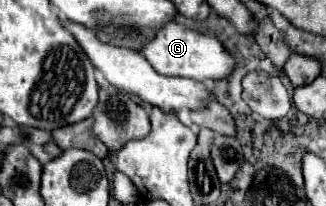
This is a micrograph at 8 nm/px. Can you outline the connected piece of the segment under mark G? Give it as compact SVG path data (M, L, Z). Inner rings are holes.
M168 22L154 40L144 44L146 60L152 64L152 68L164 76L182 76L182 78L192 78L198 82L204 80L224 80L232 74L236 60L228 50L224 50L222 42L218 42L216 36L208 36L196 30L186 28L184 24L178 22Z

